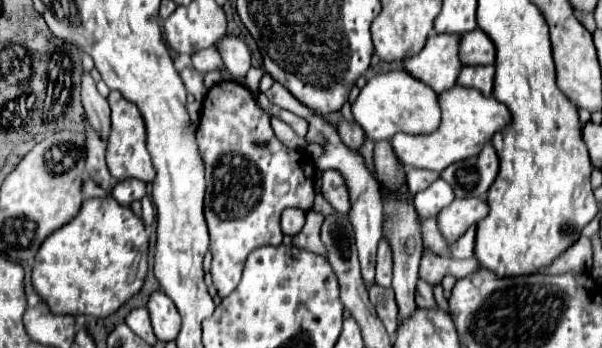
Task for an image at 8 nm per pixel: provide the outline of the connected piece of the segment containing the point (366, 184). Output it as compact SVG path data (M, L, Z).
M274 81L274 85L266 91L266 97L282 107L282 109L288 109L292 113L296 113L298 117L304 117L308 121L308 133L306 133L306 141L308 143L318 143L322 149L324 149L324 157L320 157L316 161L316 167L320 171L326 171L326 169L336 169L340 171L340 175L344 177L346 181L346 187L348 187L348 195L350 195L350 223L352 223L352 229L354 229L354 239L356 239L356 247L358 247L358 257L360 257L360 267L362 267L362 279L364 283L370 287L374 283L374 265L376 265L376 245L382 237L382 219L384 219L384 209L382 209L382 193L380 193L380 185L378 181L372 177L370 169L366 167L366 161L362 157L362 153L358 151L352 151L352 149L346 149L346 145L342 143L342 139L338 137L338 131L328 123L324 121L318 113L310 111L310 107L306 109L304 103L300 103L282 83Z

